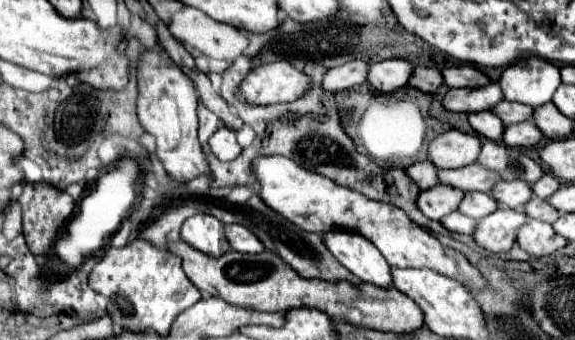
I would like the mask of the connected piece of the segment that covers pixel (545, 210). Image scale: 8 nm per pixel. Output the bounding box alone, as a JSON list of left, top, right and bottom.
[525,196,559,224]

